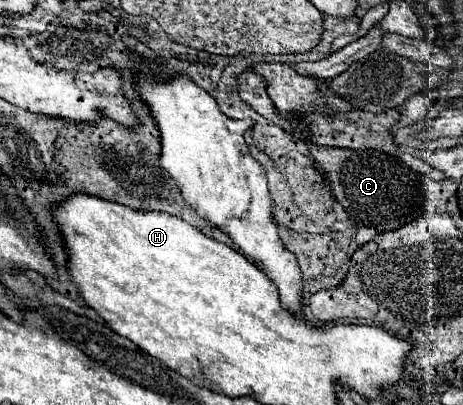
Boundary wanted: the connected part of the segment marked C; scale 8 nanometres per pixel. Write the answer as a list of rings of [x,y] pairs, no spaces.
[[[308,143],[308,149],[316,167],[328,179],[334,199],[358,225],[366,225],[376,231],[392,231],[422,215],[426,201],[422,175],[412,171],[402,159],[380,151],[316,147],[312,143]]]

